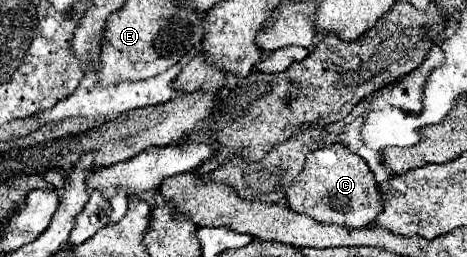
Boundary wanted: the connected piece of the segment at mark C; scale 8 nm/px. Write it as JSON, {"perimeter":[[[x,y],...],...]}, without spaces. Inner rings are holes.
{"perimeter":[[[331,143],[307,155],[303,171],[297,181],[285,191],[287,207],[317,219],[319,223],[333,223],[349,229],[361,229],[375,221],[381,213],[383,197],[377,191],[377,181],[369,165],[349,151],[343,143]]]}

